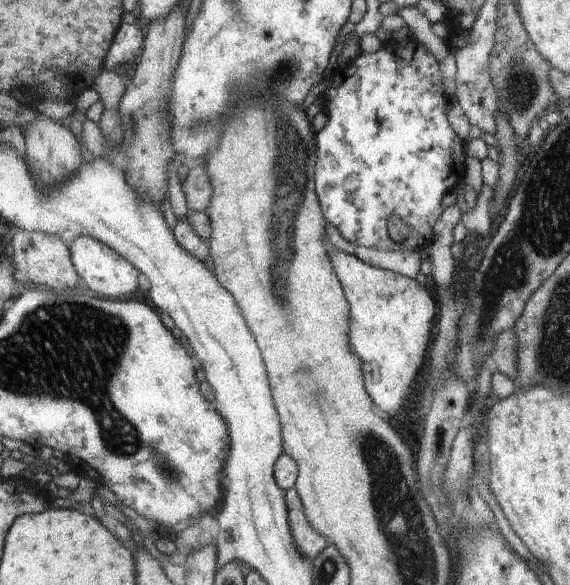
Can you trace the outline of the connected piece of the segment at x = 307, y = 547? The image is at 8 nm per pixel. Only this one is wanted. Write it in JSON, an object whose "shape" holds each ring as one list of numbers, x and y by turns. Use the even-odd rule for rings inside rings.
{"shape":[[293,488,285,491,285,504,289,515,289,530,293,536,293,544,301,556,313,562,328,545,323,536,319,536,309,524,304,513,303,503]]}

